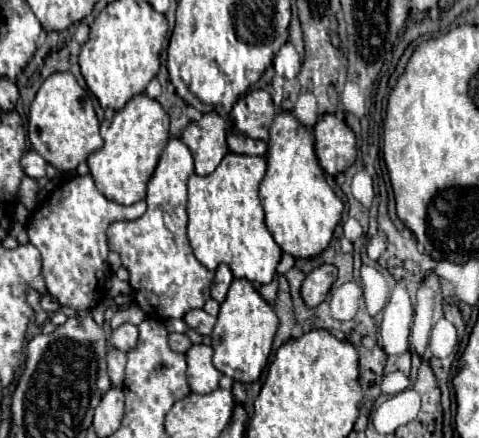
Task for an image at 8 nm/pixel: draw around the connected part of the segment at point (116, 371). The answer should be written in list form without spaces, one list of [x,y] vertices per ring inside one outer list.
[[[110,348],[108,354],[106,354],[106,360],[108,360],[108,376],[112,380],[112,386],[122,388],[124,368],[126,368],[126,352]]]

